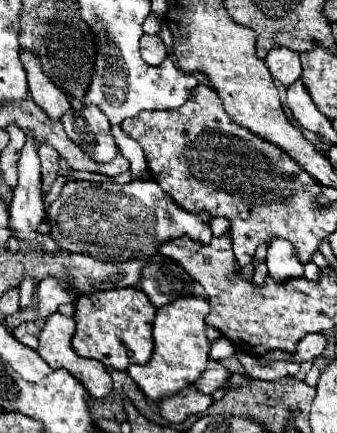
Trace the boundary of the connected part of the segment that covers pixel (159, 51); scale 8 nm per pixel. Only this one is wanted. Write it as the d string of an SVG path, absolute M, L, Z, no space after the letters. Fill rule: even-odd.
M142 35L140 51L142 51L142 59L150 65L160 65L166 59L166 45L162 43L160 37L154 35Z

